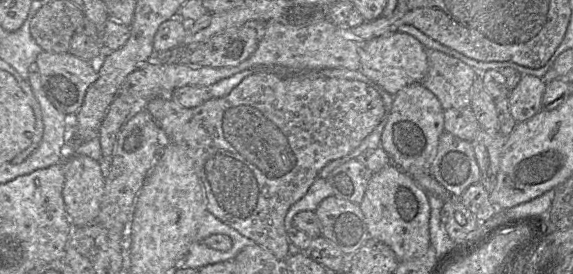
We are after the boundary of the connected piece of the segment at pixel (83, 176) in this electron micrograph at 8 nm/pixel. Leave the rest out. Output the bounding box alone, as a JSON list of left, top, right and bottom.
[63,154,104,228]

